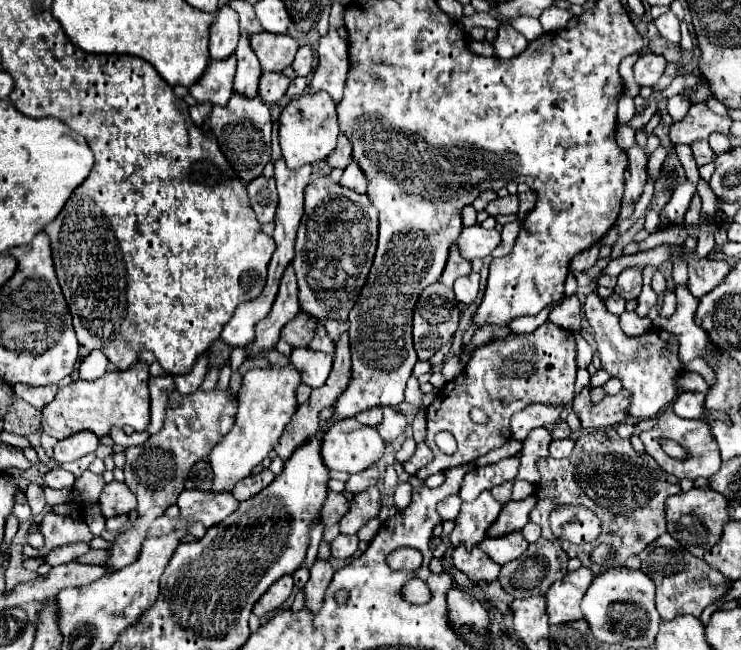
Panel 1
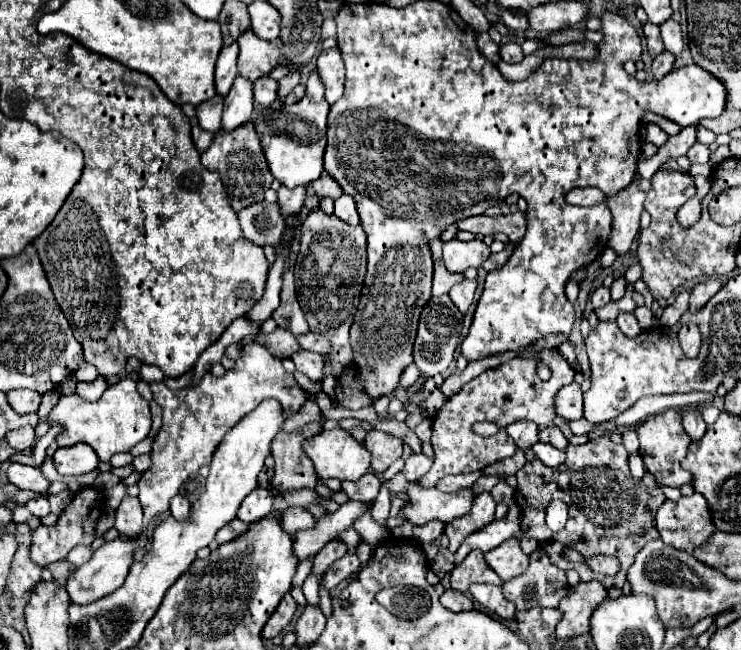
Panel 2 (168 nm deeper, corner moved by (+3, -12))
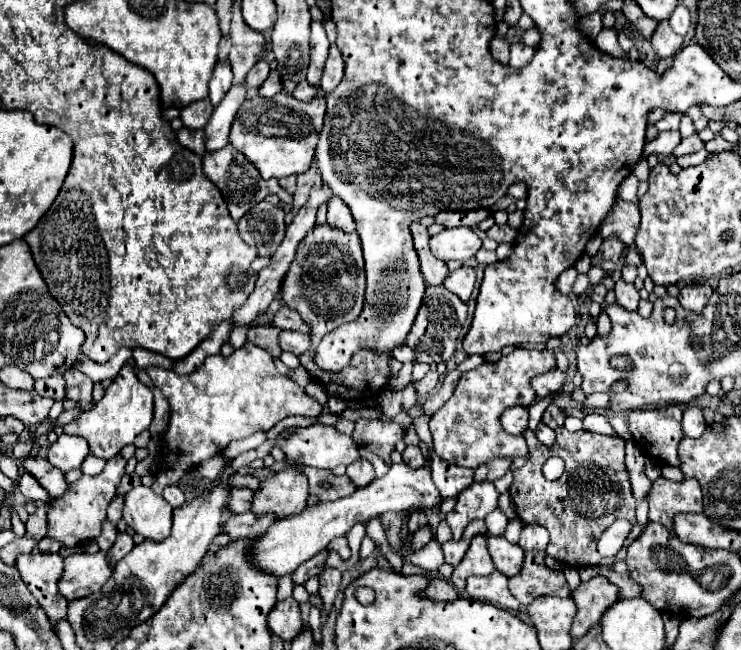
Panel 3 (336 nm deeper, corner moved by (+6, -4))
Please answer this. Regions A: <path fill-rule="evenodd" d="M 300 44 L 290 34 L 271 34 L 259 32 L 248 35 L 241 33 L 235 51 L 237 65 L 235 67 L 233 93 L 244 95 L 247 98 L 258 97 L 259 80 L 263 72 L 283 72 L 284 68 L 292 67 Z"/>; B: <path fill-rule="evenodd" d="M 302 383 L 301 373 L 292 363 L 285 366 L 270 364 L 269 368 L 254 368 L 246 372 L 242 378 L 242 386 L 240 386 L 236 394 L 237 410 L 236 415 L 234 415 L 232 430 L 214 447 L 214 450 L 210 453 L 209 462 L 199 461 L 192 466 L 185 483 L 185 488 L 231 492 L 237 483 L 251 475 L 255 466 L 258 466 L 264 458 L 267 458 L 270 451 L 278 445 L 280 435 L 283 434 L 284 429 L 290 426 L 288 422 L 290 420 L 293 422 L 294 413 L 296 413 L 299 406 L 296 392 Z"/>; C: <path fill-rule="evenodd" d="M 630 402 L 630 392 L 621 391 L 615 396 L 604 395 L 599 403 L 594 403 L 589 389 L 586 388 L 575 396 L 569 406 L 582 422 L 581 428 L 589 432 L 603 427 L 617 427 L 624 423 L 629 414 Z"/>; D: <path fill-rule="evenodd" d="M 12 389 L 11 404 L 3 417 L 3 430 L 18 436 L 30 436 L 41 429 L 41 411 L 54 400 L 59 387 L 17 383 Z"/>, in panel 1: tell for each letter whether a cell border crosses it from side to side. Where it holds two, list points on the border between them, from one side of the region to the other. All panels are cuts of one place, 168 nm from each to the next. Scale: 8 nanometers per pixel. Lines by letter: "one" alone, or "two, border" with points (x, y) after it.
A: two, border (250, 35), (250, 47), (263, 71)
B: two, border (209, 462), (212, 472), (211, 490)
C: one
D: two, border (13, 393), (27, 402), (41, 410)

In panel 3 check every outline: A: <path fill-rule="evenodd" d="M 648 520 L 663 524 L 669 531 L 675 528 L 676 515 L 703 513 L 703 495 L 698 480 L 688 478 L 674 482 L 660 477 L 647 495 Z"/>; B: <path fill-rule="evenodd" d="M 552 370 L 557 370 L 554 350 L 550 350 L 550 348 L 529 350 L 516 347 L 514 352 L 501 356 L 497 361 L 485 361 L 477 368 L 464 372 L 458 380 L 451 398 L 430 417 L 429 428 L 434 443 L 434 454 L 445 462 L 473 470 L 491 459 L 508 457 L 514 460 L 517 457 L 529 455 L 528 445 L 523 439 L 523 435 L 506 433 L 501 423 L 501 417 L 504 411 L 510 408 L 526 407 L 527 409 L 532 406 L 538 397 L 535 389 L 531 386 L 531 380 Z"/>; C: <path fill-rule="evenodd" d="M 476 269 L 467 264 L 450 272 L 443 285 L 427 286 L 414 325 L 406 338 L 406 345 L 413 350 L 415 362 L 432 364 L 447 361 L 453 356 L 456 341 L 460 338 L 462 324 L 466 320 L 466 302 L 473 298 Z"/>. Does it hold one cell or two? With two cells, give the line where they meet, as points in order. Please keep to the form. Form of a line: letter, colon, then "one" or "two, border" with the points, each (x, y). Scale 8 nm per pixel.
A: one
B: one
C: two, border (443, 286), (454, 294), (465, 303)

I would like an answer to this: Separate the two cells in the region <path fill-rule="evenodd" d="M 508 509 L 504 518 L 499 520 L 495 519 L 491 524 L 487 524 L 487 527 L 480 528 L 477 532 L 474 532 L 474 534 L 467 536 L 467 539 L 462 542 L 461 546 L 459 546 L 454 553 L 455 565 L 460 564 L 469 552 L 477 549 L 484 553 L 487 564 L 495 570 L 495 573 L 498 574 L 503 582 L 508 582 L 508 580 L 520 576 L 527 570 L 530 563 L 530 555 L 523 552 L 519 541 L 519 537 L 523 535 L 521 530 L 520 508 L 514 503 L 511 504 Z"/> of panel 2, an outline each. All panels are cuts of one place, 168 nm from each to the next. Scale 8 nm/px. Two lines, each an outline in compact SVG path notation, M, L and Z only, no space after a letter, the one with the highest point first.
M514 503L508 509L504 518L495 519L491 524L487 524L487 527L480 528L474 534L467 536L467 539L462 542L461 546L454 553L455 565L460 564L469 552L475 549L484 553L497 548L504 540L511 539L512 537L519 538L523 535L519 506Z
M516 537L504 540L497 548L484 552L484 558L503 582L523 574L530 563L530 555L523 552Z

